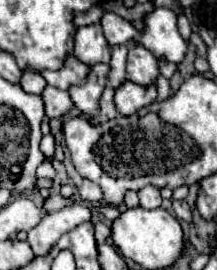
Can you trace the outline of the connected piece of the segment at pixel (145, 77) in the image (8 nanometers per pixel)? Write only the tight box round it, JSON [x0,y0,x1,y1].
[127,41,159,85]

